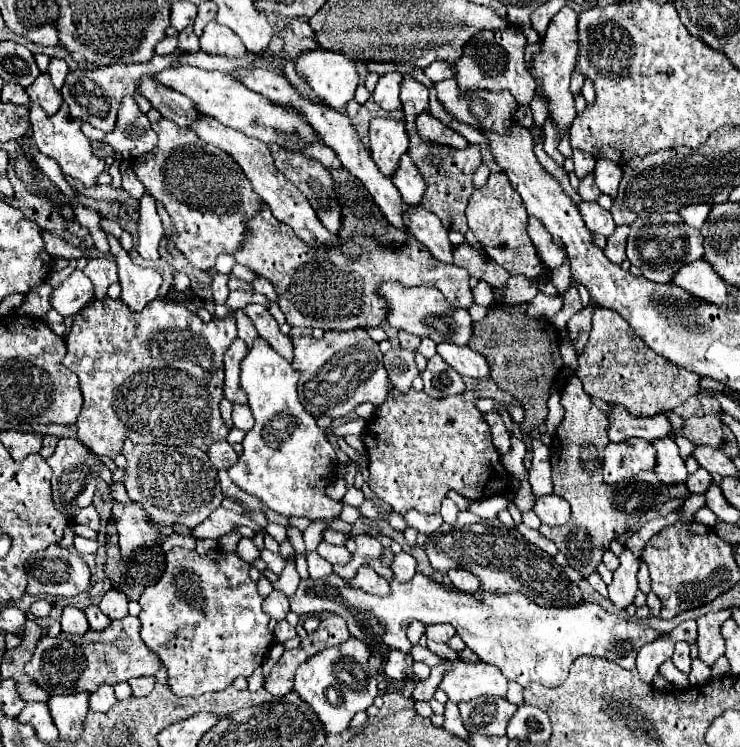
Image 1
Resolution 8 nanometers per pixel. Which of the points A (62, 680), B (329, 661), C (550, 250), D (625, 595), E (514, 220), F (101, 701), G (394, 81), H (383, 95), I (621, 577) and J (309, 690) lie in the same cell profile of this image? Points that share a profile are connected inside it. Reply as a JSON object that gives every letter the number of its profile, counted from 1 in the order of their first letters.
{"A":1,"B":2,"C":3,"D":4,"E":5,"F":6,"G":7,"H":7,"I":4,"J":2}

